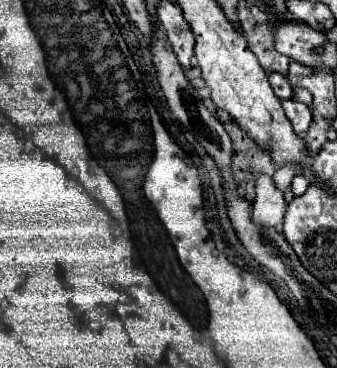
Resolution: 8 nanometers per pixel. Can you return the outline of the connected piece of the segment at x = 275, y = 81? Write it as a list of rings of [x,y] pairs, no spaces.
[[[270,73],[268,75],[268,81],[276,93],[278,99],[288,99],[292,95],[292,87],[288,83],[288,79],[284,75],[278,75],[278,73]]]

